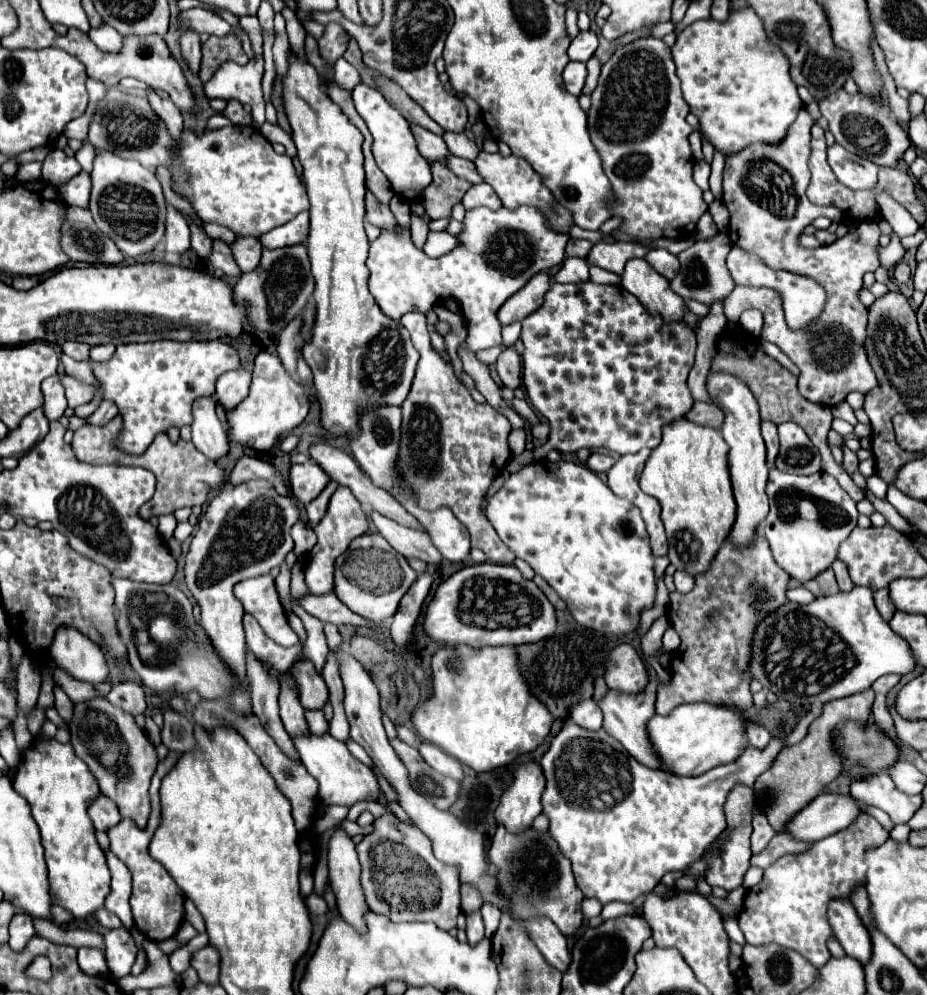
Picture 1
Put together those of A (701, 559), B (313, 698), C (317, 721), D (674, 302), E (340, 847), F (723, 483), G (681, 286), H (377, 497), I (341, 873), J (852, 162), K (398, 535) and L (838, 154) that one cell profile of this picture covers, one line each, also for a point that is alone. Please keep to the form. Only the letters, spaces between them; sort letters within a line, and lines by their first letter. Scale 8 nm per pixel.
A F
B
C
D
E I
G
H
J L
K

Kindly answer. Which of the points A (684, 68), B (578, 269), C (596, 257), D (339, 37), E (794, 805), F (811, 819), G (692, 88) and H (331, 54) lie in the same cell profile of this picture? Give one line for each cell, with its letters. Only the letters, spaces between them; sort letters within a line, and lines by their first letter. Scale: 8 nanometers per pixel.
A G
B
C
D H
E
F

